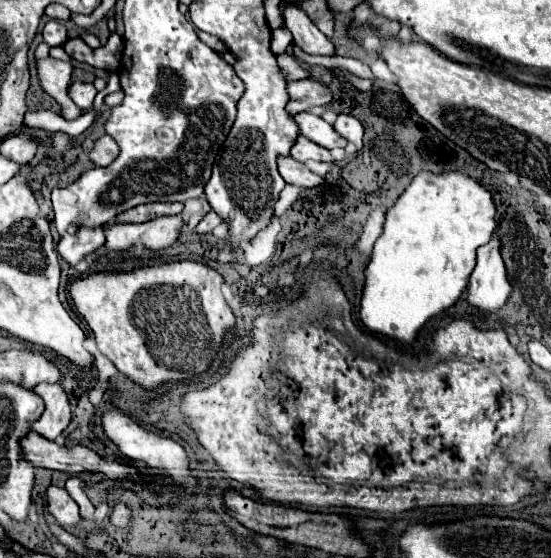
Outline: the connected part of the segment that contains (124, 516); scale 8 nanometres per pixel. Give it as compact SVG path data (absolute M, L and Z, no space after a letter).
M118 502L116 506L114 506L114 510L112 510L112 524L114 526L120 526L120 528L126 528L126 526L130 526L130 510L122 504L122 502Z

